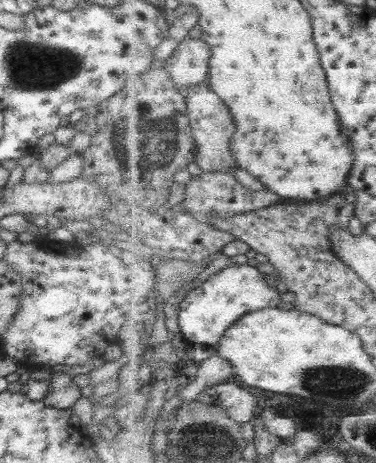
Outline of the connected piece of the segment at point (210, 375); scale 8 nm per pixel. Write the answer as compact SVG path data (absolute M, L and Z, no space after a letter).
M218 354L207 358L197 366L198 371L195 379L176 393L182 402L196 401L200 392L206 388L220 383L230 383L236 379L234 365Z

